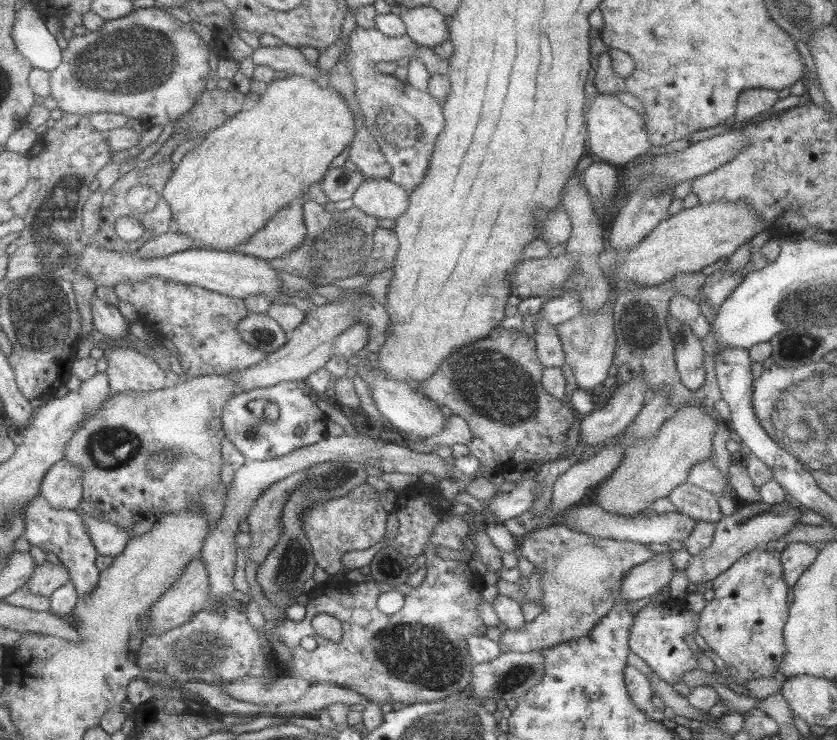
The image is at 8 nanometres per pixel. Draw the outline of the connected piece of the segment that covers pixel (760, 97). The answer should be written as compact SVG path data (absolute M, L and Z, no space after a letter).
M764 88L743 89L736 100L734 118L737 124L755 120L755 115L767 111L775 104L777 91Z

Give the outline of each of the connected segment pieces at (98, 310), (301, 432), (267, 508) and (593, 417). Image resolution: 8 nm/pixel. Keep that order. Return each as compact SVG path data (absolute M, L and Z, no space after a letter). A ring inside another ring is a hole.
M96 296L93 301L93 312L96 330L113 340L127 340L130 322L121 314L117 305Z
M290 381L235 394L223 405L221 411L221 428L224 437L249 461L279 458L298 448L315 445L325 437L326 419L315 402L304 394L303 389L302 383ZM257 398L265 398L267 402L279 408L277 421L273 423L259 421L249 410L246 410L246 403Z
M301 469L297 472L289 473L285 478L275 481L271 486L268 486L263 493L255 501L255 505L249 509L249 513L246 516L246 522L250 526L250 545L245 549L246 557L256 562L259 566L262 558L278 544L280 534L282 533L282 518L281 509L283 509L283 503L287 501L289 493L297 489L298 484L302 480L306 479L307 469Z
M641 378L617 383L601 405L583 416L579 438L586 446L617 438L639 414L646 400L645 382Z

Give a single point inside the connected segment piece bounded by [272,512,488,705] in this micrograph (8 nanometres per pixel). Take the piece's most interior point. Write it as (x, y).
(418, 654)

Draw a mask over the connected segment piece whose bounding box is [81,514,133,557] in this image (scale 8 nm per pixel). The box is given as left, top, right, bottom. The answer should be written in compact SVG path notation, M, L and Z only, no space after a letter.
M84 516L85 524L89 529L91 538L103 556L119 556L129 544L133 535L113 521L101 520L94 516Z

